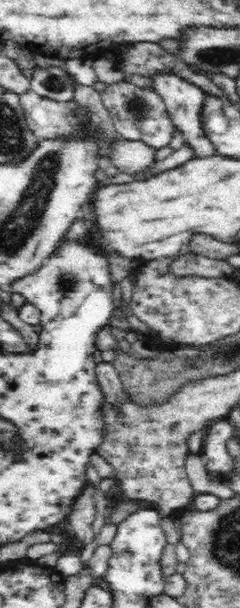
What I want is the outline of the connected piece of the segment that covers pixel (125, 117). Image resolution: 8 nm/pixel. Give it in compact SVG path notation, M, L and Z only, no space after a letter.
M125 81L109 84L102 92L101 99L109 112L115 131L125 141L139 141L153 150L163 149L171 143L177 133L177 126L171 120L163 98L152 86L137 86Z

